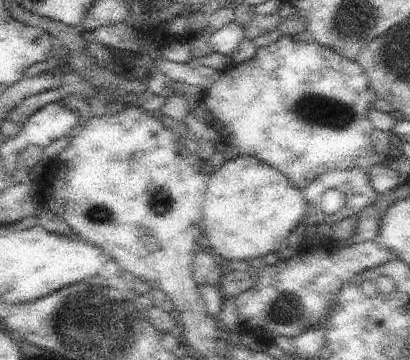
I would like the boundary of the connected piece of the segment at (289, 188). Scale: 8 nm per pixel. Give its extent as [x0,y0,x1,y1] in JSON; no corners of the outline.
[203,155,306,262]

